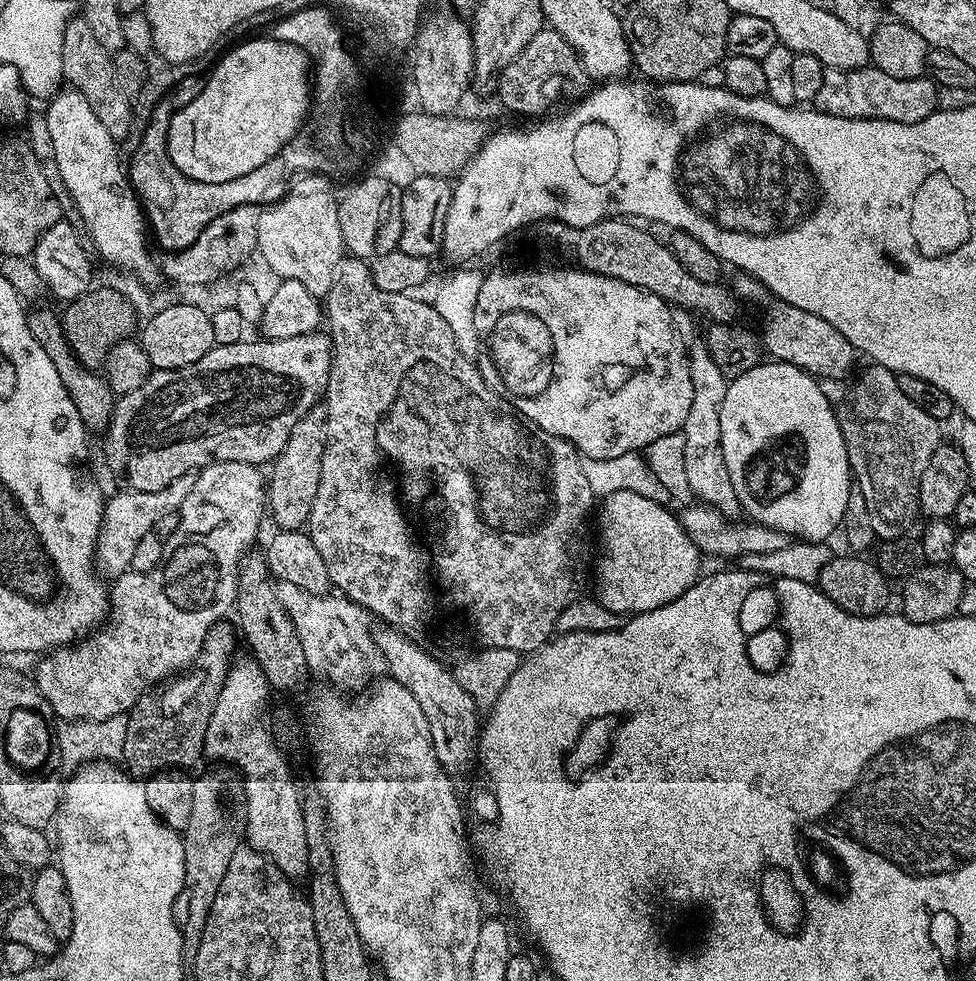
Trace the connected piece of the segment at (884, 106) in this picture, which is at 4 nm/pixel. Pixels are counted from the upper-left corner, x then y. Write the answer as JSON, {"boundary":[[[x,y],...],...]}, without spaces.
{"boundary":[[[875,66],[855,68],[847,72],[830,68],[820,78],[814,97],[815,111],[825,112],[838,118],[862,118],[863,120],[893,120],[894,122],[918,122],[931,112],[937,111],[938,88],[931,79],[903,80],[882,74]]]}

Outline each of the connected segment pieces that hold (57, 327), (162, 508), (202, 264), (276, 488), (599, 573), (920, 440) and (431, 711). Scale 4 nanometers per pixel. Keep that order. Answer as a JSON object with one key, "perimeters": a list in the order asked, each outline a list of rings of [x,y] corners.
{"perimeters":[[[[48,308],[31,309],[28,312],[28,325],[34,334],[34,338],[38,338],[38,342],[46,350],[46,354],[50,354],[50,362],[54,362],[54,370],[58,370],[74,406],[78,406],[78,414],[82,418],[85,429],[89,433],[103,433],[112,417],[112,405],[114,403],[114,393],[107,379],[100,374],[95,376],[90,369],[83,368],[80,365],[83,364],[81,357],[72,351],[68,340],[64,337],[64,325],[57,313],[55,316]]],[[[187,475],[170,482],[170,486],[157,492],[119,490],[120,492],[114,493],[113,496],[109,495],[104,506],[104,521],[96,543],[95,567],[108,578],[115,578],[129,571],[138,541],[146,538],[146,534],[155,529],[158,518],[162,518],[162,514],[170,514],[179,509],[186,494],[190,494],[192,481],[193,477]]],[[[261,205],[238,206],[234,210],[226,210],[188,248],[180,252],[165,255],[162,260],[162,272],[170,276],[176,284],[208,284],[219,276],[235,270],[239,264],[244,264],[251,258],[252,252],[257,251],[256,239],[258,238],[258,218]]],[[[320,404],[312,407],[306,415],[294,424],[286,446],[273,463],[272,470],[274,472],[272,476],[270,474],[266,496],[271,519],[273,516],[277,524],[275,527],[281,531],[301,531],[307,525],[310,510],[313,509],[314,500],[318,494],[318,485],[321,482],[322,458],[325,456],[327,428],[327,409]]],[[[618,490],[609,496],[603,497],[598,504],[598,512],[600,508],[600,557],[594,560],[594,588],[596,584],[595,595],[598,597],[602,606],[606,606],[606,610],[611,612],[619,612],[621,614],[639,614],[641,612],[649,612],[650,610],[658,610],[658,606],[666,606],[670,602],[674,602],[674,598],[678,598],[682,594],[686,594],[686,590],[690,590],[690,586],[695,584],[701,575],[700,561],[702,561],[701,552],[696,549],[694,542],[690,542],[690,538],[686,534],[686,530],[678,519],[677,513],[667,512],[668,508],[657,501],[651,501],[650,498],[644,498],[640,494],[631,493],[630,490]]],[[[881,364],[868,366],[857,378],[856,385],[845,394],[844,401],[836,408],[854,484],[861,488],[873,522],[873,530],[881,541],[893,540],[911,529],[908,527],[915,522],[920,512],[920,479],[934,450],[942,442],[941,421],[930,418],[930,414],[926,414],[926,410],[922,410],[918,402],[910,402],[910,398],[902,394],[902,386],[898,386],[896,377],[897,373],[883,368]]],[[[384,626],[374,636],[379,655],[384,655],[388,668],[392,671],[389,672],[391,679],[406,686],[406,690],[414,694],[418,706],[422,706],[438,762],[449,774],[464,772],[474,764],[474,757],[478,752],[478,705],[470,694],[466,694],[466,690],[462,690],[462,686],[458,686],[455,675],[449,669],[447,672],[430,653],[423,652],[411,638],[413,639],[411,635],[405,634],[396,626]]]]}

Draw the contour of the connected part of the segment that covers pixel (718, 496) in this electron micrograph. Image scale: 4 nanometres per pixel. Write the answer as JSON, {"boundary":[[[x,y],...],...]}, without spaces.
{"boundary":[[[705,343],[691,345],[688,348],[688,362],[690,364],[690,382],[693,385],[693,399],[686,414],[681,432],[685,439],[685,469],[686,478],[693,495],[703,505],[709,506],[728,519],[735,519],[741,515],[742,509],[730,482],[730,474],[726,468],[725,458],[721,446],[721,412],[722,398],[728,389],[728,380],[714,360],[710,358]]]}

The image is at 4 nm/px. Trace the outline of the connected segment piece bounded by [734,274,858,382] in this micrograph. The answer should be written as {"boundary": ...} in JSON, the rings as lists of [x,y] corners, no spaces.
{"boundary":[[[747,274],[737,275],[736,288],[734,292],[741,301],[749,300],[752,304],[764,304],[769,300],[769,304],[764,308],[764,332],[762,331],[762,348],[765,353],[768,352],[773,361],[782,364],[793,364],[798,366],[803,372],[809,372],[811,376],[819,378],[821,381],[840,380],[852,368],[852,363],[858,359],[858,353],[852,347],[852,343],[843,336],[826,318],[818,318],[818,314],[810,314],[806,310],[798,310],[798,306],[790,306],[784,300],[770,299],[770,293],[763,284],[754,276]]]}

